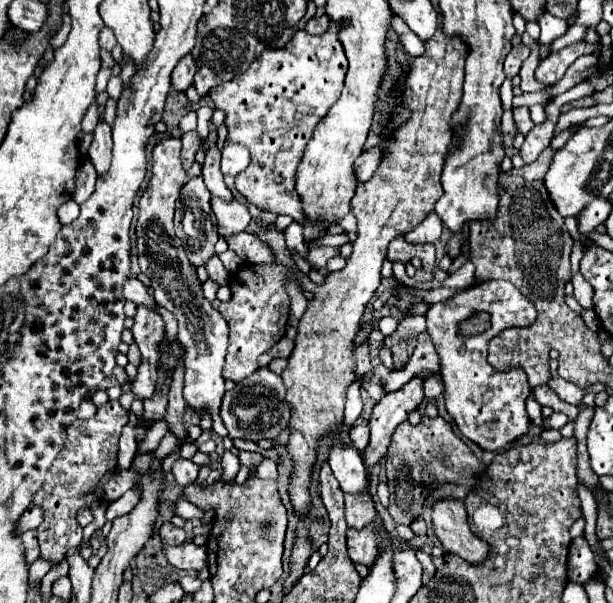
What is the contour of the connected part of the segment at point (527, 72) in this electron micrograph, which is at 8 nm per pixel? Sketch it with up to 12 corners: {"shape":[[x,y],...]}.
{"shape":[[523,33],[523,43],[532,50],[519,71],[523,93],[545,90],[549,86],[534,77],[540,62],[539,43]]}

